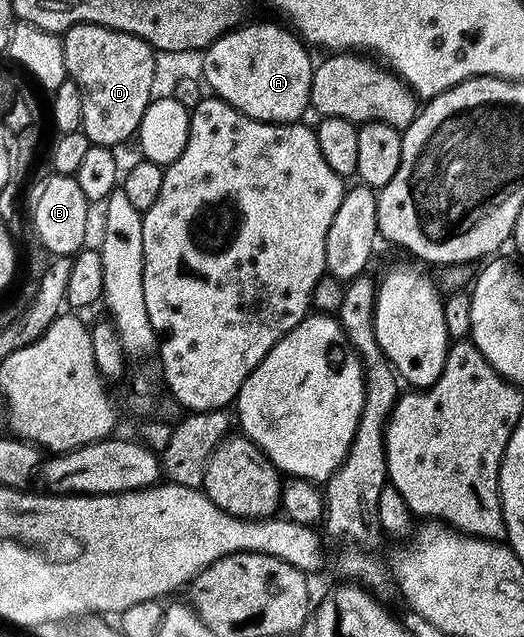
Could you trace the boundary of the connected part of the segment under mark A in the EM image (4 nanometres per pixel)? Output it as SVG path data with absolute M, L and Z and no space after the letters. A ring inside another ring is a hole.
M256 22L253 26L241 24L234 30L214 40L207 50L203 51L203 81L213 95L228 102L235 110L247 118L259 122L300 122L304 113L309 113L310 82L314 58L311 58L309 47L291 29L283 30L272 22Z

